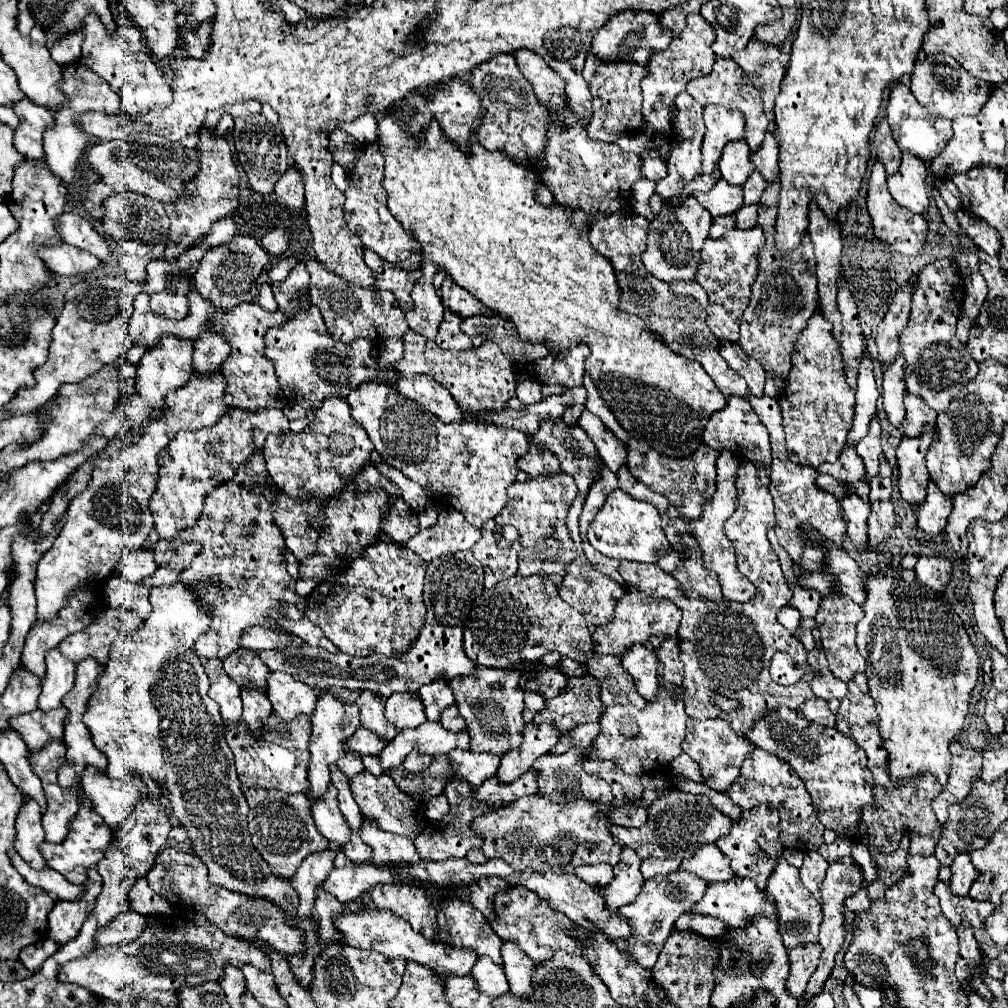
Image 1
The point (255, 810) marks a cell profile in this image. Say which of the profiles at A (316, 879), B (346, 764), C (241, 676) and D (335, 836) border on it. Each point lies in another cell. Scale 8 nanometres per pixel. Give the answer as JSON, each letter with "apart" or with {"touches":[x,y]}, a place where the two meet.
{"A":{"touches":[304,858]},"B":"apart","C":"apart","D":{"touches":[316,824]}}

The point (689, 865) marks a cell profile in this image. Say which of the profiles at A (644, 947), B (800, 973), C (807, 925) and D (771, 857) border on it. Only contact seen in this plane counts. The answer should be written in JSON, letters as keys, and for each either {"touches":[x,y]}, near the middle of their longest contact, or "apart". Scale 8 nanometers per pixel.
{"A":{"touches":[694,875]},"B":"apart","C":"apart","D":{"touches":[726,857]}}

